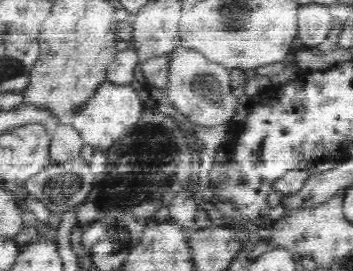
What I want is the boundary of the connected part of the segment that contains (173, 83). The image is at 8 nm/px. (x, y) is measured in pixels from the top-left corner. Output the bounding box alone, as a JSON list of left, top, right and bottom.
[164,47,238,127]

